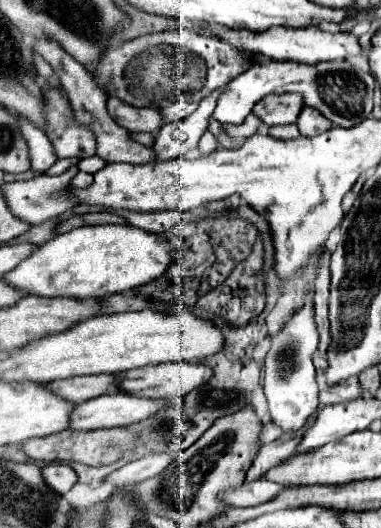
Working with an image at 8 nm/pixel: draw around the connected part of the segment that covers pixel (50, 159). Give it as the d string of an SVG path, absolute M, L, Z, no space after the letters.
M18 116L18 118L22 120L22 132L24 132L28 146L30 146L32 170L46 172L58 160L52 142L48 140L48 136L42 130L38 130L36 126L30 126L30 122L26 122L22 116Z

